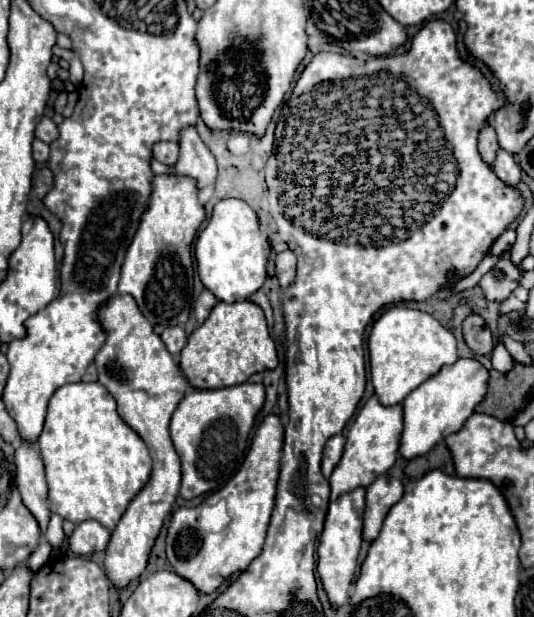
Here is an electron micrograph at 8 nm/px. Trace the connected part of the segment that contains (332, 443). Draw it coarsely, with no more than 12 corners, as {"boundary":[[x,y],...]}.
{"boundary":[[335,435],[323,449],[323,475],[329,479],[337,467],[345,437]]}

